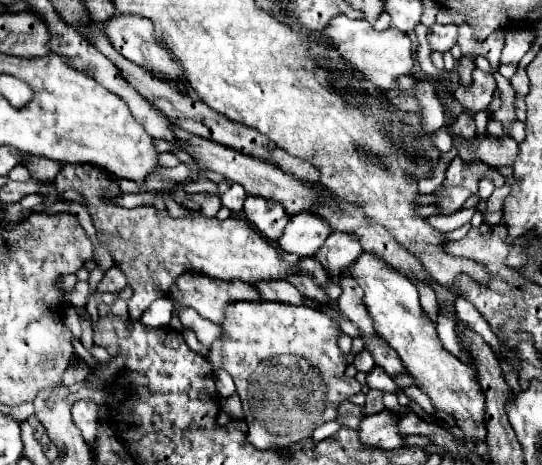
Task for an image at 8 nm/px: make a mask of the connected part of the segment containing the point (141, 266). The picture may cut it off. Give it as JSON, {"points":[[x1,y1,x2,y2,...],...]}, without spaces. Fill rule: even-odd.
{"points":[[62,164,54,186,58,192,66,192,66,190,74,190,78,194,84,196,86,202,86,210,96,226,96,236,98,240,110,250,114,264,124,272,128,286,134,290,132,300,128,300,128,312,130,312,130,320,140,320,142,312,156,300,156,298,164,298,168,294,168,288,172,286,174,278,178,278,182,272,186,270,198,270,202,274,208,274,212,278,220,278,220,280,242,280,248,284,256,284,258,280,278,280,278,278,286,278,290,272,298,272,298,268,294,264,288,264,284,260,278,258,278,248,274,248,270,242,266,242,256,230,252,230,252,226,236,216,230,216,226,220,218,220,218,218,206,218,202,214,194,214,194,216,180,216,180,218,172,218,168,212,156,212,154,206,146,206,146,208,122,208,118,204,114,204,114,198,120,192,118,184,110,178,108,172,102,172,98,166,92,164],[104,190,110,190,110,196,104,196]]}

